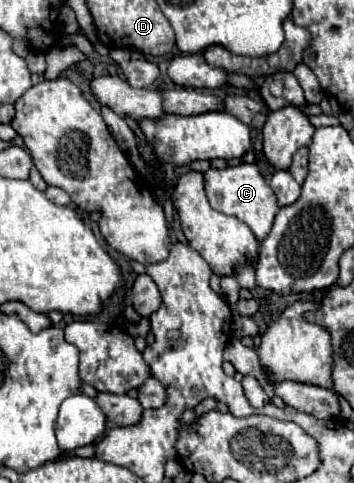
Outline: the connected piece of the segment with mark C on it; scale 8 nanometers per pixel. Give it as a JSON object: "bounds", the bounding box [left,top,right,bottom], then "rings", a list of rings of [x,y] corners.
{"bounds":[205,164,279,240],"rings":[[[239,164],[239,166],[229,166],[223,170],[209,168],[205,172],[205,192],[207,192],[209,204],[217,212],[235,216],[241,222],[245,222],[253,230],[257,240],[263,240],[269,234],[275,214],[279,212],[275,192],[269,188],[269,184],[265,182],[265,178],[261,176],[261,172],[255,164]]]}

